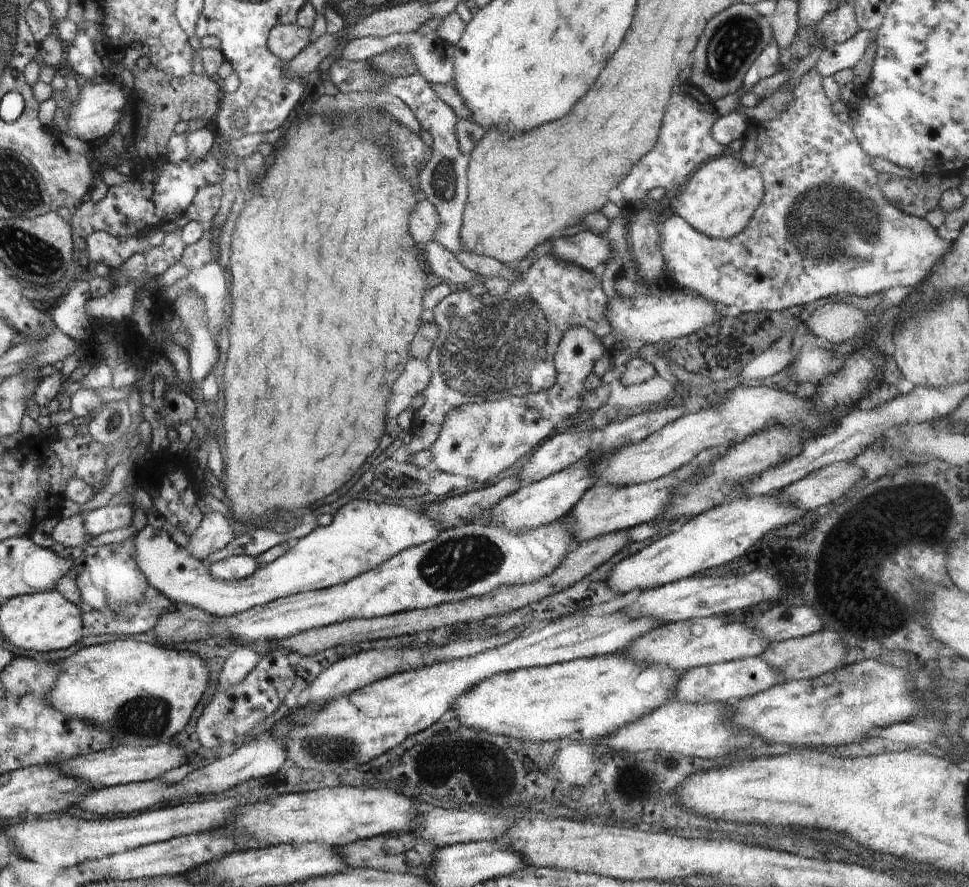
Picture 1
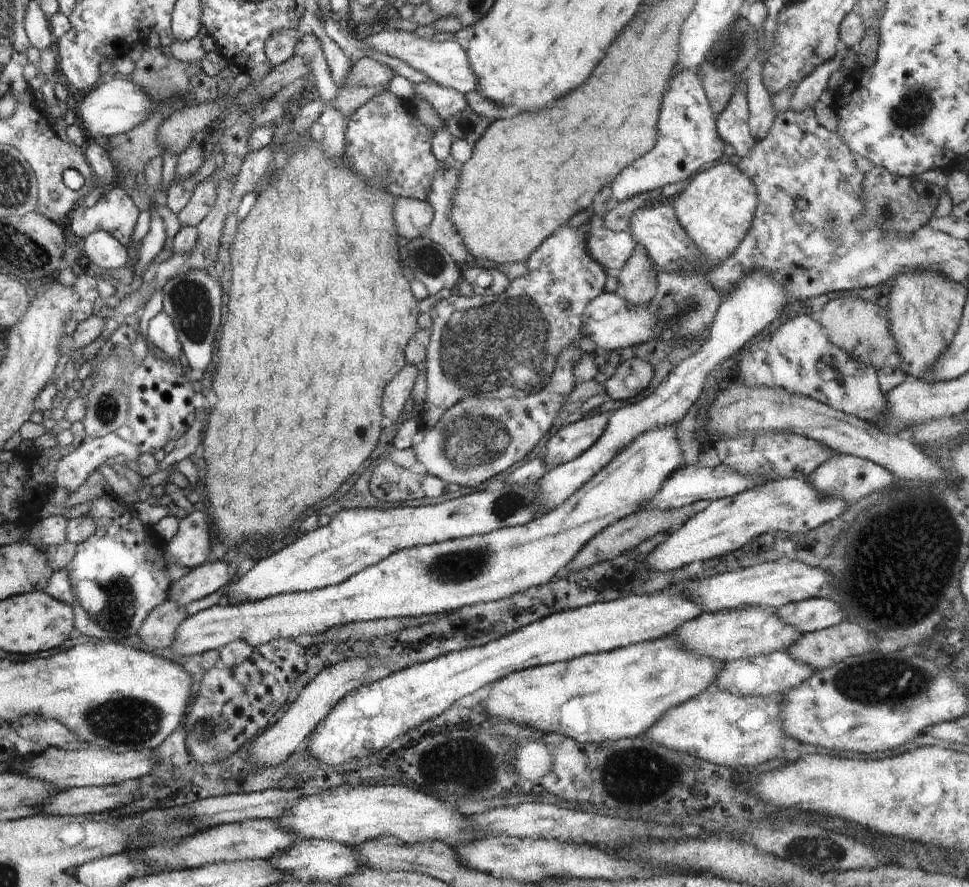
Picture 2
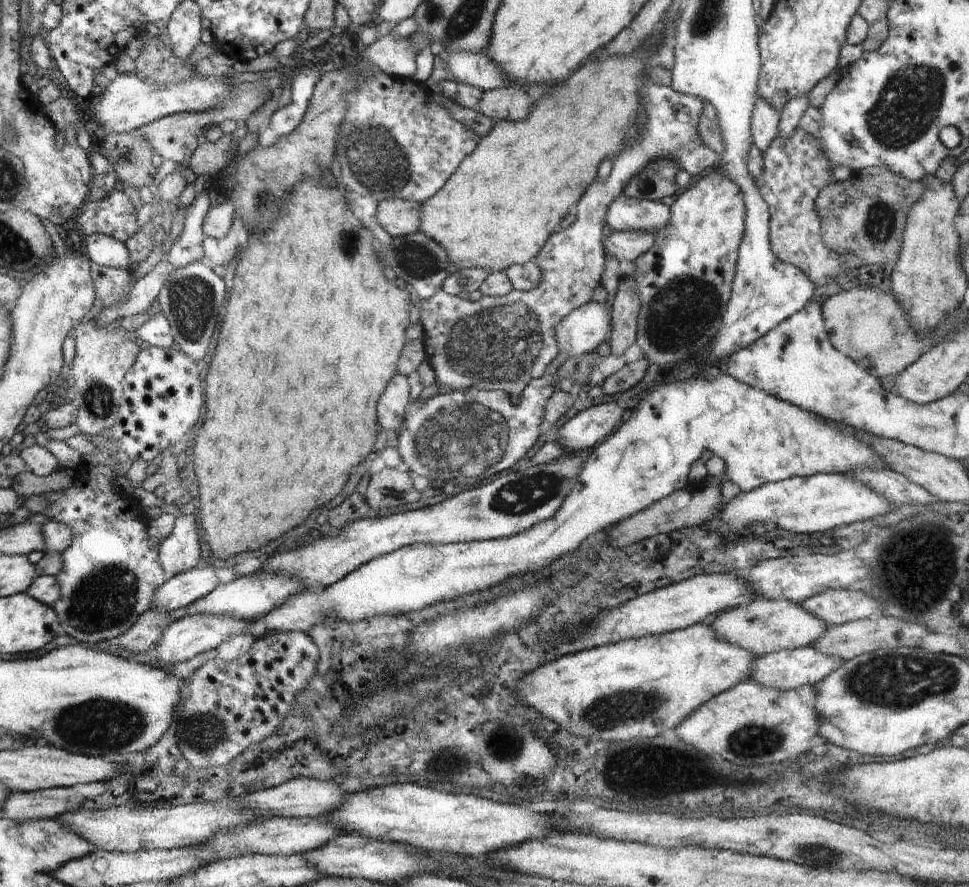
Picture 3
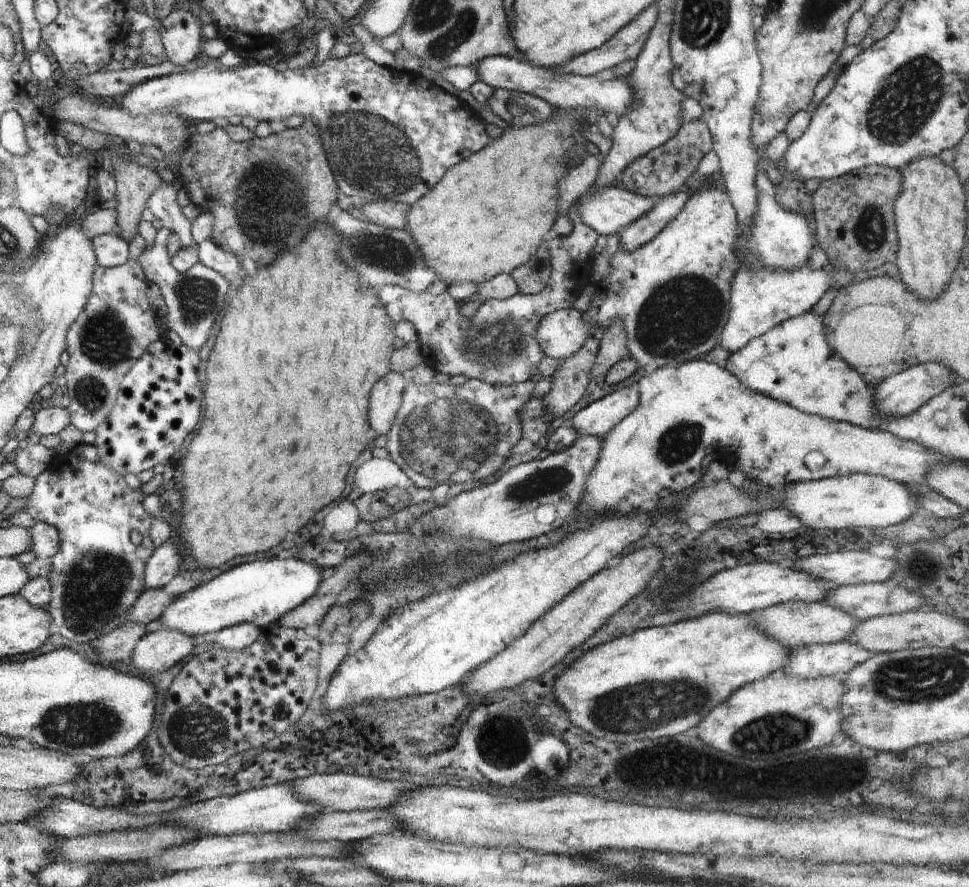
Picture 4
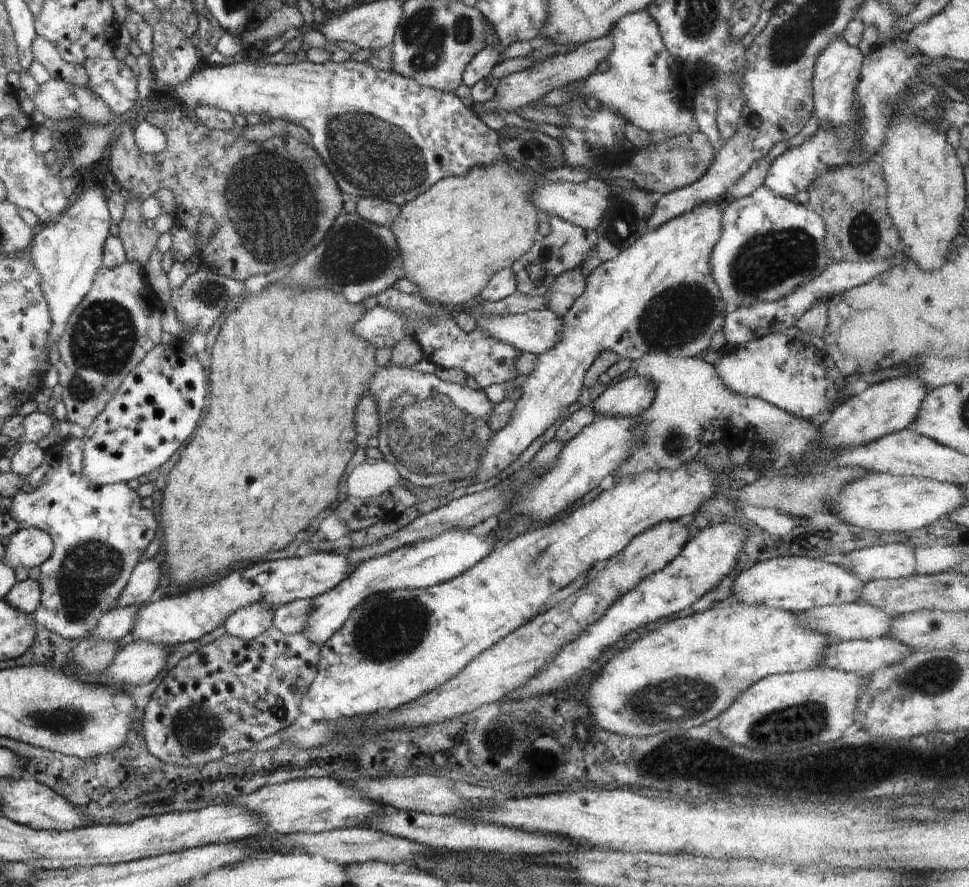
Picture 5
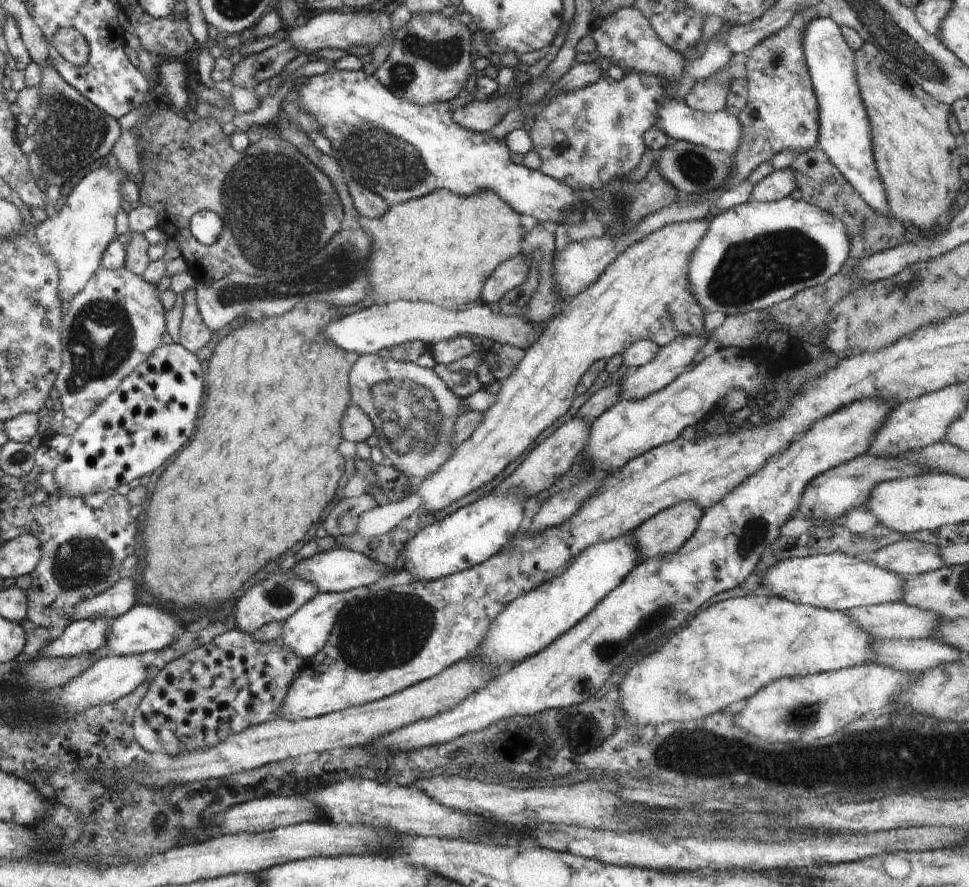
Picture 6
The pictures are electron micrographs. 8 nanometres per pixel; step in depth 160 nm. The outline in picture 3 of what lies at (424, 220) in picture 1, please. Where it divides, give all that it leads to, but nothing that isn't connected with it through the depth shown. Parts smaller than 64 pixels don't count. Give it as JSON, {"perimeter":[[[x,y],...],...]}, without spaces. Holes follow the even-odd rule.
{"perimeter":[[[388,199],[377,204],[378,225],[391,237],[404,237],[419,231],[420,203]]]}

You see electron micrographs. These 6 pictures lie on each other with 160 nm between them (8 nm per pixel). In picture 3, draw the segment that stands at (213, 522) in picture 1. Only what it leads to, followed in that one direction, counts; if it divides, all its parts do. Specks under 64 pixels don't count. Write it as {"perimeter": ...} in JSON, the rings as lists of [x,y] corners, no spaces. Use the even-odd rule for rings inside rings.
{"perimeter":[[[194,516],[175,518],[170,536],[158,546],[158,560],[167,577],[197,568],[202,547],[199,532]]]}

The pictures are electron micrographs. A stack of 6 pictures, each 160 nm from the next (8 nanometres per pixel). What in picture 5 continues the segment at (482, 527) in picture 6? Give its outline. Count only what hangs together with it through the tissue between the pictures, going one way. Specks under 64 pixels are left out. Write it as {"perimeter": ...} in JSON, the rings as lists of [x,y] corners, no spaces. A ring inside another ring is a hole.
{"perimeter":[[[471,529],[445,532],[436,538],[415,542],[410,546],[403,546],[402,548],[393,550],[391,554],[377,556],[359,564],[339,585],[318,595],[314,599],[315,607],[313,608],[312,614],[308,617],[307,630],[304,633],[308,635],[308,638],[312,642],[323,645],[337,630],[340,630],[340,627],[346,622],[352,610],[363,600],[366,600],[368,596],[389,593],[390,591],[400,589],[425,589],[460,576],[465,570],[468,570],[471,566],[474,566],[474,564],[486,557],[487,554],[490,554],[493,546],[498,542],[497,538],[493,539],[488,533],[485,536],[475,536],[468,532]]]}

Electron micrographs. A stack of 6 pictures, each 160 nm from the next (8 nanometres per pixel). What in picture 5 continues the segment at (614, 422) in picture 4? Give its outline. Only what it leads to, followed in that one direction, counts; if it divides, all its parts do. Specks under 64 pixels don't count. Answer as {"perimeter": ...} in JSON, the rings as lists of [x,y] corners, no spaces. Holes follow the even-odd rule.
{"perimeter":[[[638,375],[619,380],[595,400],[593,411],[597,418],[635,418],[651,405],[655,391],[653,384]]]}

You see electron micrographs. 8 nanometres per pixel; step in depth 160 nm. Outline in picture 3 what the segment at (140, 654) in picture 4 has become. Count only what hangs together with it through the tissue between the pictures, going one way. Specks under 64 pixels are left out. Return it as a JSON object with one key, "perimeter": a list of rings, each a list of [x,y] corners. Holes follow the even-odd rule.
{"perimeter":[[[716,371],[714,372],[714,375],[715,378],[712,380],[707,380],[700,376],[692,376],[692,378],[678,380],[678,382],[657,382],[650,391],[647,391],[642,395],[640,402],[636,404],[636,407],[632,411],[628,412],[628,415],[624,418],[618,428],[616,428],[604,441],[600,442],[597,447],[585,454],[585,461],[583,462],[582,470],[580,470],[578,484],[574,486],[568,496],[565,496],[565,501],[562,502],[560,510],[558,510],[558,513],[554,514],[554,518],[549,521],[540,522],[540,524],[530,528],[530,530],[526,530],[526,532],[522,532],[522,534],[516,534],[516,536],[510,536],[510,538],[500,540],[449,543],[446,545],[435,543],[424,545],[419,543],[394,550],[392,553],[386,554],[385,556],[380,556],[376,559],[370,560],[370,562],[362,565],[357,570],[354,570],[354,572],[350,572],[350,574],[345,578],[342,578],[339,582],[336,582],[334,585],[330,585],[329,587],[322,588],[322,590],[318,590],[316,593],[309,592],[305,589],[304,593],[297,594],[296,597],[285,602],[284,605],[278,606],[277,609],[270,610],[270,613],[266,614],[266,616],[262,616],[262,618],[248,620],[248,618],[238,618],[238,616],[230,616],[230,614],[226,614],[226,616],[222,614],[222,618],[203,617],[202,614],[200,614],[200,616],[186,616],[177,621],[173,621],[170,626],[162,632],[160,642],[156,644],[156,656],[158,657],[158,660],[164,662],[166,666],[183,663],[192,659],[197,654],[217,649],[222,642],[226,641],[226,638],[230,638],[230,636],[234,636],[234,634],[250,634],[250,636],[254,638],[254,641],[256,641],[260,640],[260,638],[265,638],[266,634],[274,632],[301,631],[306,633],[309,629],[313,629],[314,626],[322,624],[322,622],[325,622],[326,620],[336,620],[336,622],[354,622],[356,624],[360,623],[360,620],[370,620],[372,617],[384,616],[384,614],[398,616],[405,615],[406,612],[412,612],[412,610],[424,610],[424,608],[434,606],[434,604],[438,604],[438,602],[450,602],[450,600],[456,600],[460,598],[460,596],[468,596],[468,594],[471,597],[474,596],[475,599],[476,595],[482,593],[483,590],[487,591],[494,588],[494,586],[502,584],[504,580],[508,580],[508,578],[511,578],[512,576],[524,574],[524,572],[528,572],[528,570],[530,570],[530,572],[534,572],[534,570],[539,571],[540,568],[544,568],[546,564],[550,564],[550,562],[553,562],[554,560],[566,558],[566,556],[569,556],[578,550],[578,546],[580,546],[580,544],[582,544],[582,542],[588,539],[592,534],[600,530],[605,530],[607,526],[612,526],[612,524],[616,525],[619,520],[622,520],[622,518],[629,518],[630,516],[634,516],[634,514],[638,514],[638,512],[642,512],[642,510],[646,510],[646,508],[650,508],[650,506],[658,502],[658,500],[667,498],[670,494],[673,494],[678,490],[688,488],[689,483],[687,481],[687,477],[690,474],[690,468],[696,460],[701,458],[704,450],[709,450],[714,456],[720,458],[726,464],[726,476],[728,476],[728,479],[732,478],[732,482],[734,482],[734,484],[738,484],[742,492],[752,492],[752,490],[756,490],[760,488],[760,486],[770,484],[770,482],[778,482],[793,477],[808,478],[816,474],[846,474],[846,472],[852,472],[852,470],[858,470],[858,468],[878,470],[878,468],[887,467],[886,462],[884,462],[884,458],[882,458],[874,448],[870,448],[870,446],[866,446],[866,442],[858,440],[858,438],[856,438],[856,434],[848,434],[848,432],[840,430],[840,428],[836,426],[836,423],[824,420],[824,418],[808,411],[801,410],[795,405],[779,400],[778,398],[761,392],[752,386],[747,386],[740,382],[740,380],[732,378],[730,374],[723,374],[721,371]]]}

